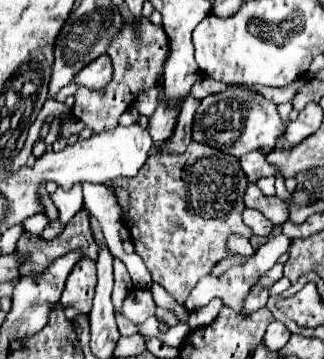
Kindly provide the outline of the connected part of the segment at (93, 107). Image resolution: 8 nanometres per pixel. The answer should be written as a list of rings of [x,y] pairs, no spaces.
[[[127,17],[123,19],[121,31],[107,47],[107,55],[111,57],[111,63],[113,63],[111,83],[99,91],[89,91],[83,87],[77,89],[75,103],[71,107],[71,115],[87,123],[87,127],[93,133],[101,133],[117,127],[119,115],[131,107],[137,93],[155,87],[155,81],[159,81],[159,75],[163,71],[163,61],[167,57],[167,35],[163,33],[161,25],[149,23],[147,17],[141,17],[139,21],[133,17]]]

